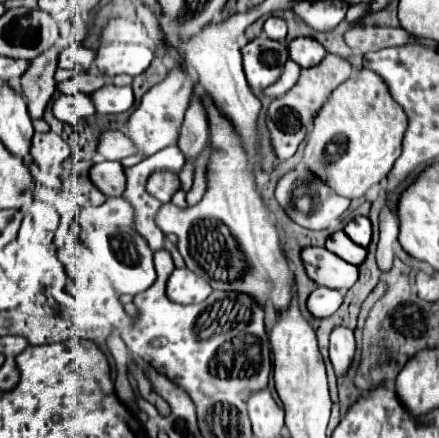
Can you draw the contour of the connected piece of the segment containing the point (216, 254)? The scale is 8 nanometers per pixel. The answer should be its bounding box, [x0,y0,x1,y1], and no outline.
[155,99,293,311]

